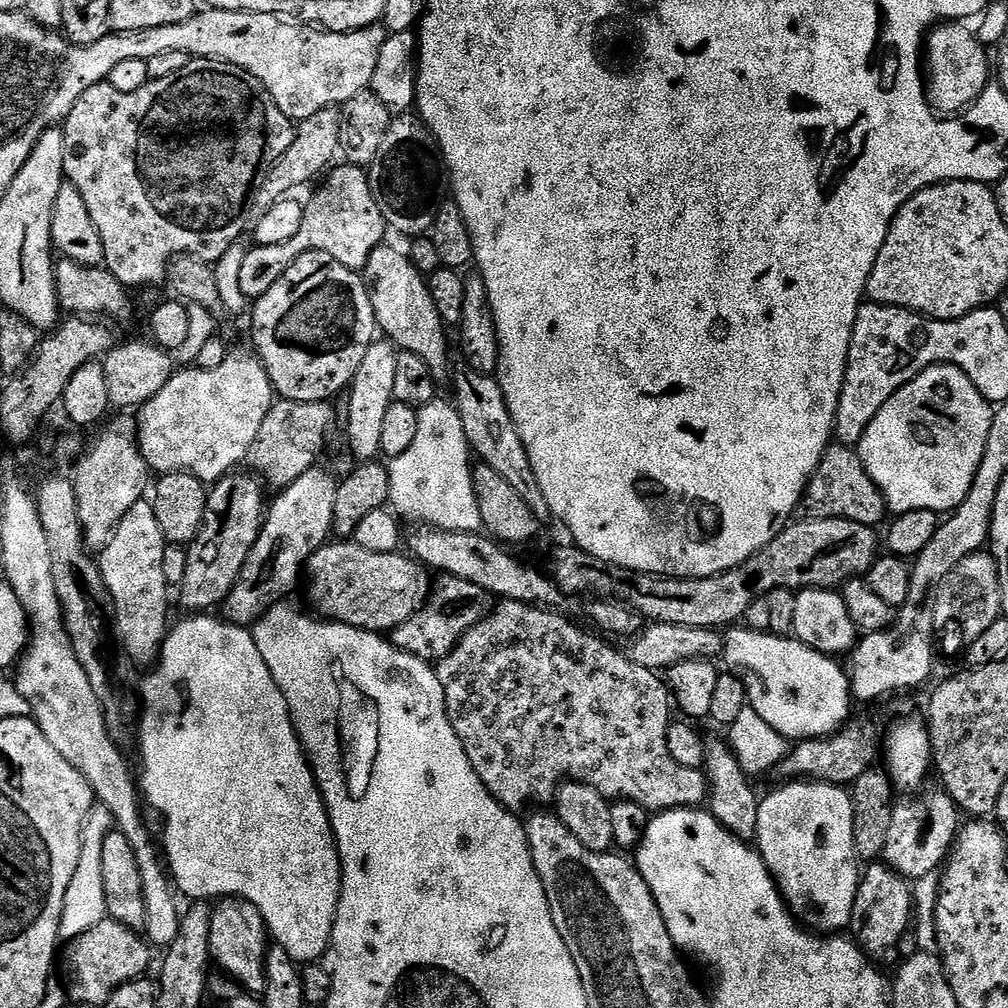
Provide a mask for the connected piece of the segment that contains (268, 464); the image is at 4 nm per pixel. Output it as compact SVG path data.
M277 399L258 430L258 438L254 438L250 446L246 457L247 467L258 474L269 489L283 490L298 482L302 474L317 467L319 460L316 459L324 452L324 443L332 428L332 406L323 400L294 402Z

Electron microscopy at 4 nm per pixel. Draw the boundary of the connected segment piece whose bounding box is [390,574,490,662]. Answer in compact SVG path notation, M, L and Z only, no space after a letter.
M447 574L437 577L431 585L427 604L390 633L394 647L429 662L439 662L448 657L460 639L471 628L478 626L478 622L482 622L490 611L490 597L486 590L482 590L482 586L474 586L474 582Z

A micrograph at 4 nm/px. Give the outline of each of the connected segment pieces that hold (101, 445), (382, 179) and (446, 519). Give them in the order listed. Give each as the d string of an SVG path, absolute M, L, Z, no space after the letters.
M124 414L117 416L120 416L117 420L109 419L103 425L104 433L93 442L89 452L87 449L79 457L74 466L76 473L70 476L74 498L78 498L78 518L82 522L84 542L92 550L103 550L108 545L130 506L145 499L150 488L150 469L140 452L140 443L136 441L136 421L127 420Z
M397 115L390 130L386 130L386 138L378 149L378 158L374 158L367 174L385 225L391 231L393 228L407 238L420 238L431 233L434 218L438 218L438 210L446 203L446 176L441 161L428 153L436 151L436 139L415 115Z
M443 398L431 400L426 406L418 409L418 435L406 454L391 457L388 464L390 474L390 494L388 499L397 517L405 521L417 520L417 525L427 526L442 532L480 532L484 523L478 514L478 498L474 494L472 470L474 453L468 446L466 430L462 430L462 418L455 403L448 404Z

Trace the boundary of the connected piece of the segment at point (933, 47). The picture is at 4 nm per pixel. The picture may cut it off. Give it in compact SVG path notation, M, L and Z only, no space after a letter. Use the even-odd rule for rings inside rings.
M941 22L926 37L926 95L940 114L960 114L971 109L988 84L986 45L968 22Z

